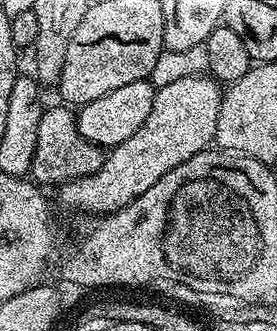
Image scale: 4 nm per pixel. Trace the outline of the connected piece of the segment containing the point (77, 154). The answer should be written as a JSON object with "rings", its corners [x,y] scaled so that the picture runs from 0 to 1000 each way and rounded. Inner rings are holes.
{"rings":[[[177,317],[152,363],[137,363],[137,438],[123,444],[123,483],[108,517],[112,547],[148,565],[213,568],[235,550],[264,550],[296,532],[325,532],[368,508],[379,444],[343,441],[296,399],[282,399],[274,344],[242,317]]]}

